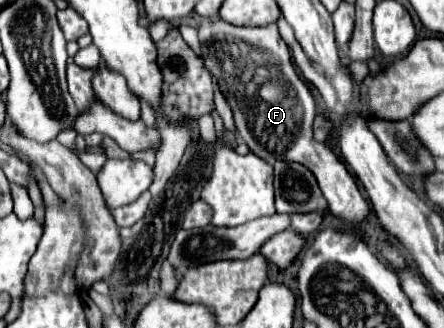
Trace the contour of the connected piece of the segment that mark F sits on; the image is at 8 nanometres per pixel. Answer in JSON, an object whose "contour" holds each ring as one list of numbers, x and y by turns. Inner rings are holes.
{"contour":[[205,19,197,27,197,37,205,69,217,79,221,93,233,109,237,137,267,163,295,161,305,165,315,175,333,215,353,223,363,221,369,205,359,193,355,179,337,155,313,137,315,101,307,85,297,77,289,47,281,39,277,25,239,29,223,19]]}

